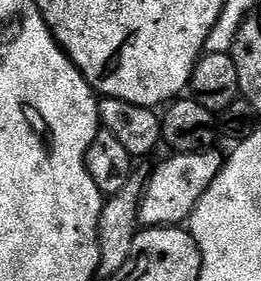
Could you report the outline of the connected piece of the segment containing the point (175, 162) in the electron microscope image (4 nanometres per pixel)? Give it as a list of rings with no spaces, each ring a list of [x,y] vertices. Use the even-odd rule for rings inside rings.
[[[186,150],[174,154],[158,169],[149,175],[146,181],[146,193],[142,195],[139,221],[146,226],[178,226],[189,221],[191,212],[208,190],[208,186],[220,174],[224,156],[214,150]]]

